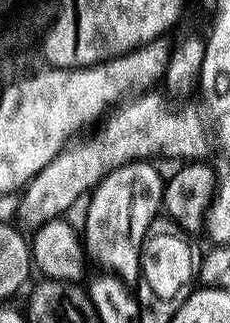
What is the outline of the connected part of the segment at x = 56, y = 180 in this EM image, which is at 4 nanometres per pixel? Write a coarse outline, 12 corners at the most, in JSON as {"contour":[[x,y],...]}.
{"contour":[[158,90],[119,103],[26,183],[16,220],[65,217],[133,160],[207,159],[201,114]]}

